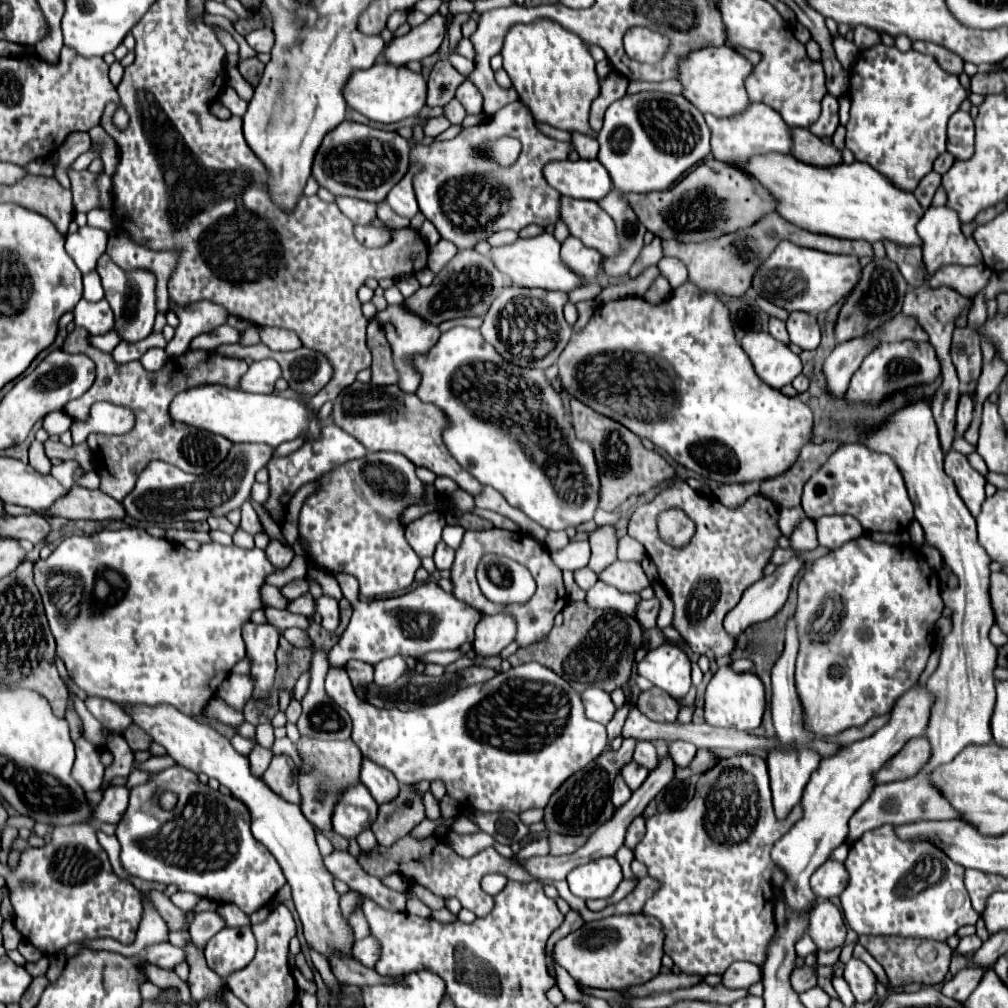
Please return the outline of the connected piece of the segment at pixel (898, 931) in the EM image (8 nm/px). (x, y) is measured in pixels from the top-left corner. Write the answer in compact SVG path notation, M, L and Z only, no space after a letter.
M890 824L874 828L856 840L844 866L850 882L840 894L840 904L848 926L858 936L910 936L944 942L958 928L976 924L980 918L964 888L964 868L950 862L940 848L928 842L900 840Z

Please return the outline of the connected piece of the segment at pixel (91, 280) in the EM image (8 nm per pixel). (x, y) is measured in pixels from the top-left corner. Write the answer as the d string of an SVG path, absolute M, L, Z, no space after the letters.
M90 272L84 276L84 294L82 294L84 300L88 302L98 302L104 298L104 288L100 284L100 276L96 272Z

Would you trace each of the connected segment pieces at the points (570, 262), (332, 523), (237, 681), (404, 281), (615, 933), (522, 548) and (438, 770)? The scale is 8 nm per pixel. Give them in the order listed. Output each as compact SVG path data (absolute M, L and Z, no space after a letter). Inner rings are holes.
M568 238L562 244L562 262L582 278L584 284L590 284L596 280L600 270L600 252L594 248L586 248L578 238Z
M368 452L364 458L352 460L352 462L348 462L348 464L342 464L342 466L334 468L332 472L324 474L322 478L318 478L318 480L320 480L320 488L304 502L302 512L300 512L300 536L306 538L308 544L310 544L310 546L308 546L308 560L314 562L316 566L328 570L328 572L346 572L346 574L356 576L358 582L360 582L360 594L364 594L364 596L394 594L394 592L402 592L402 590L410 588L410 584L414 582L414 572L416 572L418 566L420 566L420 558L416 556L416 552L414 552L414 550L410 548L410 544L406 542L406 538L404 538L404 526L398 522L398 516L400 516L400 512L402 512L404 508L416 504L416 502L422 498L422 494L424 494L424 484L418 480L418 476L416 476L414 470L416 470L416 466L414 466L406 456L402 456L402 454L396 454L396 452Z
M230 674L218 688L218 696L222 700L226 700L230 706L242 710L244 704L250 700L252 696L252 674Z
M414 276L398 278L398 280L396 280L396 286L400 288L400 292L402 292L402 296L404 296L404 298L410 298L410 296L420 288L420 284L418 284L418 280L416 280Z
M646 914L610 916L598 922L586 922L576 932L558 940L554 958L568 974L584 986L602 990L624 990L634 984L644 984L660 972L664 930L658 918Z
M490 528L490 530L482 530L482 532L466 532L464 542L456 550L456 558L454 558L454 564L452 564L450 572L452 572L452 576L450 576L452 594L458 600L470 604L472 608L478 608L482 614L506 612L506 614L512 614L516 618L516 622L518 622L516 642L520 646L528 646L528 644L534 644L534 642L542 640L550 632L550 628L554 626L554 616L568 602L568 594L566 594L564 582L562 582L562 570L552 562L548 548L542 542L526 536L524 532L508 532L508 530L500 530L500 528ZM486 552L494 552L494 554L500 554L500 556L510 556L512 560L516 560L518 564L522 564L530 570L530 574L536 580L536 592L526 604L522 604L522 606L498 606L498 604L490 604L482 596L482 592L478 588L478 582L476 582L476 564Z
M528 662L528 664L514 666L508 672L500 672L498 676L494 676L492 680L488 680L486 684L472 684L472 686L460 688L452 696L436 702L434 706L420 706L420 710L408 710L408 712L402 712L398 708L392 708L392 710L390 708L376 708L376 706L372 706L368 702L358 700L358 696L354 694L354 688L350 684L350 678L348 678L346 670L342 670L342 668L330 668L328 670L328 676L326 676L326 694L336 704L342 704L342 708L350 714L350 718L354 722L352 740L362 750L364 758L368 758L368 760L376 762L378 766L390 770L398 778L398 782L402 782L402 784L416 784L420 780L428 780L428 782L442 780L444 786L446 786L446 794L452 800L456 800L462 808L472 808L472 810L478 810L478 812L514 812L514 814L520 814L520 812L530 810L530 808L546 808L550 796L574 772L582 770L586 764L590 764L594 758L598 758L602 754L602 750L606 748L606 726L602 726L598 722L592 722L592 720L586 720L580 694L564 678L560 678L556 672L552 672L550 668L546 668L546 666L538 664L538 662Z

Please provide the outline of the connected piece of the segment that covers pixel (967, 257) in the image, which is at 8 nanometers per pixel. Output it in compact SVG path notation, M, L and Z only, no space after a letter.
M938 206L938 208L928 208L924 212L924 216L920 218L918 226L918 236L922 240L922 262L924 268L928 272L928 278L934 276L936 270L940 270L942 266L948 264L960 264L960 266L974 266L974 264L982 264L982 254L978 244L974 242L974 238L966 238L960 230L960 220L958 214L946 206Z

